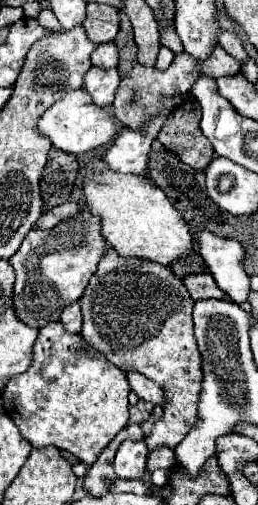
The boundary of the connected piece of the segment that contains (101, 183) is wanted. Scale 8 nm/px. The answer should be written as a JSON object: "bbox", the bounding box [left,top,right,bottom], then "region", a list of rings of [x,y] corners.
{"bbox":[84,160,192,266],"region":[[[94,160],[84,170],[84,198],[102,218],[102,236],[124,258],[142,258],[170,266],[192,252],[192,234],[182,214],[150,178],[112,172],[104,160]]]}

